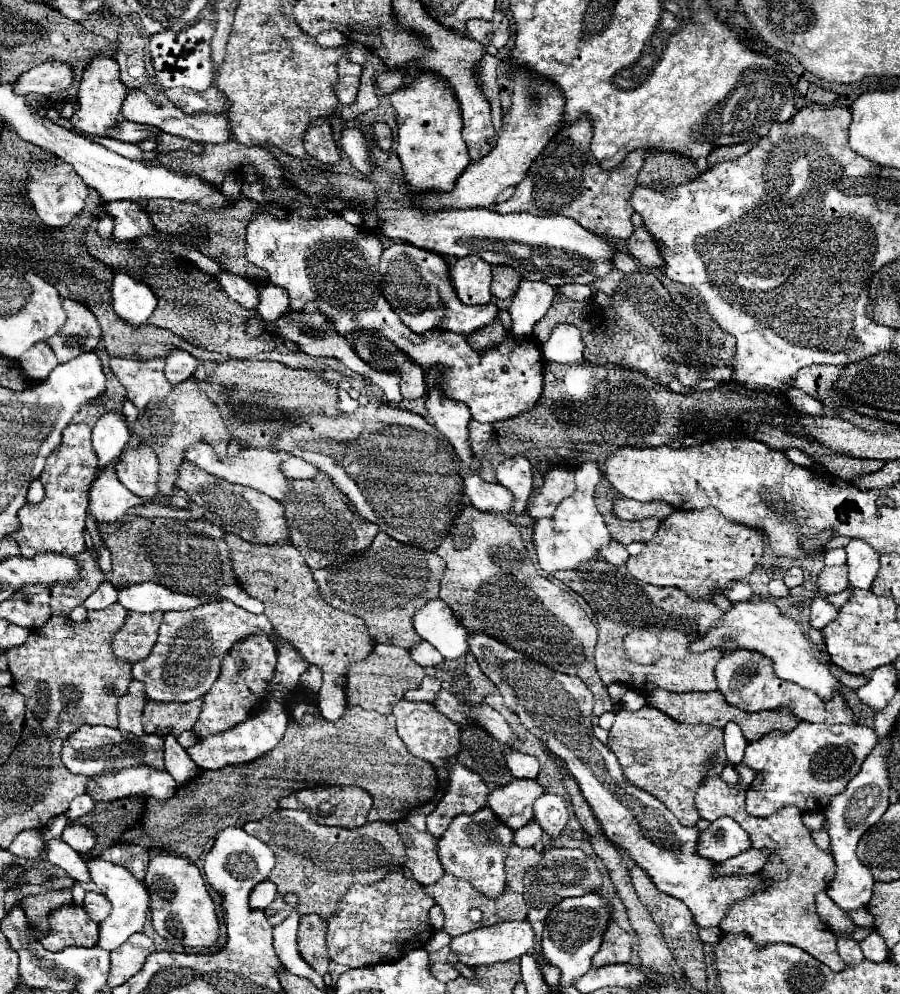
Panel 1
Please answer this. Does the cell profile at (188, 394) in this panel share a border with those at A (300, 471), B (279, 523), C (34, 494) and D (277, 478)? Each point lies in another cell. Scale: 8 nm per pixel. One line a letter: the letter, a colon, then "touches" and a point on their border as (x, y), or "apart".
A: apart
B: touches (177, 475)
C: apart
D: touches (207, 446)

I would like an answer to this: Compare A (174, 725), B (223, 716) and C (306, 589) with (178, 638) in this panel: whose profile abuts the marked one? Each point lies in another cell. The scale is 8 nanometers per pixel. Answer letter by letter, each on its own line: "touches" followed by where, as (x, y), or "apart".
A: touches (174, 701)
B: touches (227, 655)
C: touches (270, 623)

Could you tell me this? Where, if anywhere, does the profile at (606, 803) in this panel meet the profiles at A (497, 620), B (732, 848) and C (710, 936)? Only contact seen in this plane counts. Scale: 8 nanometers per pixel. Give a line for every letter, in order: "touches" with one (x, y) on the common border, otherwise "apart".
A: touches (542, 663)
B: touches (703, 855)
C: touches (709, 927)

